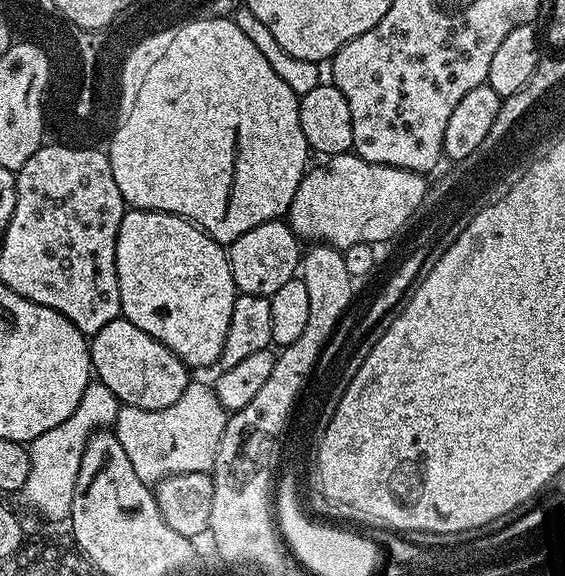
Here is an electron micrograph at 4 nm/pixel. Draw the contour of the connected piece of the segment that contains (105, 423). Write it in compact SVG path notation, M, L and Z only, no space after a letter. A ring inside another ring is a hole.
M93 379L82 390L82 402L74 406L74 414L66 418L66 422L58 422L54 430L46 430L46 434L38 434L27 445L30 454L30 476L22 489L22 497L30 507L36 508L40 516L48 520L67 521L72 514L74 502L74 486L78 482L78 466L82 462L82 450L86 450L86 442L94 433L108 430L116 423L116 415L122 407L120 400L101 380Z

